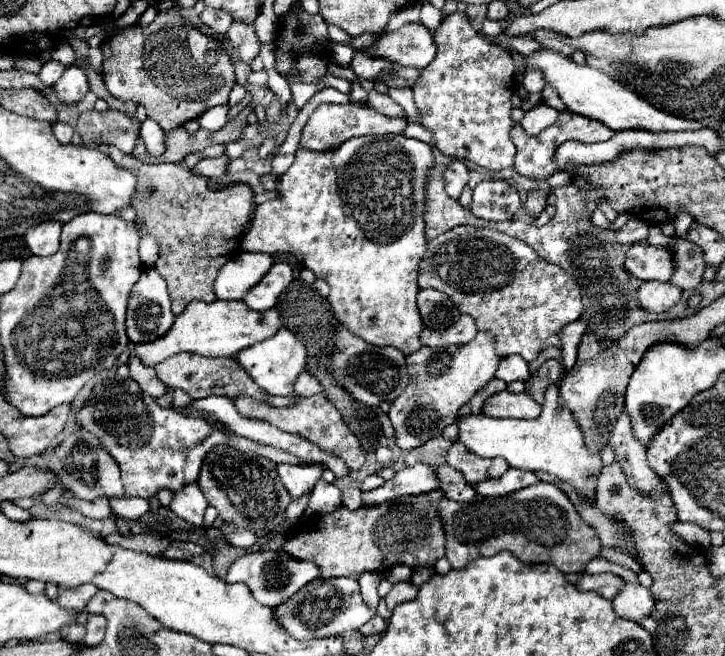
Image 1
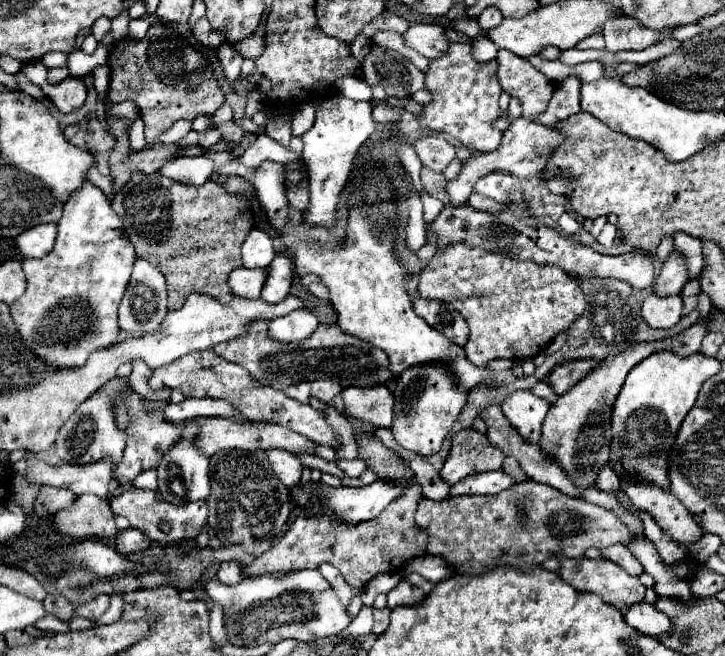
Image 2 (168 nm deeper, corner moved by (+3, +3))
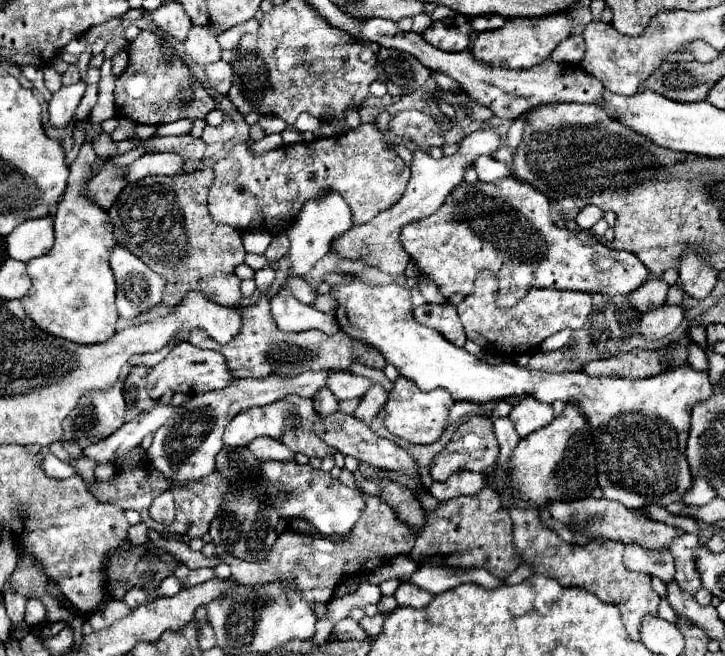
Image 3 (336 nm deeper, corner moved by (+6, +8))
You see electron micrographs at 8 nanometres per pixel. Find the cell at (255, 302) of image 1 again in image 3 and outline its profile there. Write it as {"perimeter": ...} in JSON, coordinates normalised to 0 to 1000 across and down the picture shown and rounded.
{"perimeter":[[[401,425],[401,428],[396,431],[396,438],[399,438],[399,444],[401,444],[415,462],[421,462],[421,465],[432,465],[434,456],[437,456],[437,441],[429,438],[429,434],[426,434],[423,428],[418,428],[418,425]]]}

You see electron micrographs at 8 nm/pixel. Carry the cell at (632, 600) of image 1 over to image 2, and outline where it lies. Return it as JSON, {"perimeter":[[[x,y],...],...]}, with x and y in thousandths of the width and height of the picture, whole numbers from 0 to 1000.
{"perimeter":[[[888,915],[880,918],[880,921],[872,921],[863,930],[861,945],[872,957],[877,957],[880,963],[902,970],[902,973],[913,970],[913,966],[921,966],[927,960],[927,951],[924,951],[921,939],[916,933],[908,933],[899,921],[891,921]]]}

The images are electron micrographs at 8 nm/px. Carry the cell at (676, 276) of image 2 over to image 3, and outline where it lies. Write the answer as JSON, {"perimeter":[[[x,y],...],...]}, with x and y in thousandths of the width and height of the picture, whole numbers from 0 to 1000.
{"perimeter":[[[914,425],[892,428],[879,444],[865,450],[865,465],[870,471],[876,471],[881,480],[887,480],[887,477],[892,477],[892,471],[912,468],[917,462],[920,444],[923,444],[923,434]]]}

